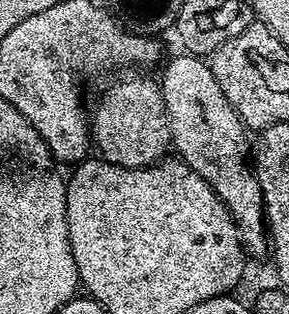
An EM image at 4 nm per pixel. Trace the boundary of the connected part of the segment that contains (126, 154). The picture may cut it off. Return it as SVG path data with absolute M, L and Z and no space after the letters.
M130 76L127 80L118 80L102 96L98 109L93 109L90 120L90 134L93 147L98 148L97 155L110 164L125 168L146 168L156 164L167 155L171 147L170 123L166 117L166 107L162 97L162 89L157 79L149 80L146 76Z

